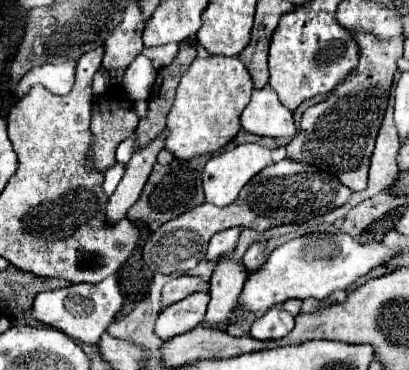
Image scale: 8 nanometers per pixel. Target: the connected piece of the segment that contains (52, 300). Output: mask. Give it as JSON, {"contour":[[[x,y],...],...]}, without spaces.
{"contour":[[[110,275],[96,285],[74,283],[74,285],[68,285],[64,289],[40,293],[34,299],[32,317],[50,325],[52,329],[66,333],[68,337],[72,337],[80,343],[90,343],[90,341],[98,341],[98,337],[108,329],[114,315],[122,309],[122,303],[124,303],[124,299],[122,299],[122,293],[118,289],[118,281],[114,275]]]}

